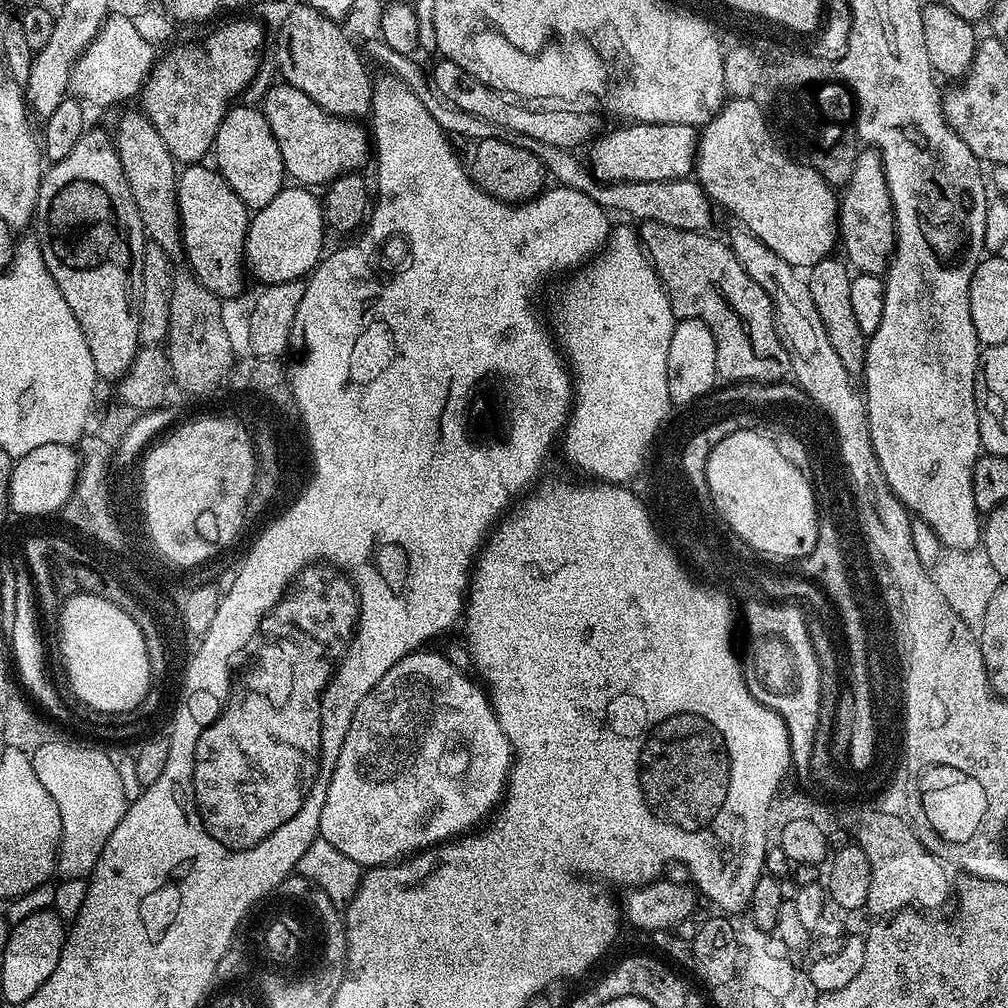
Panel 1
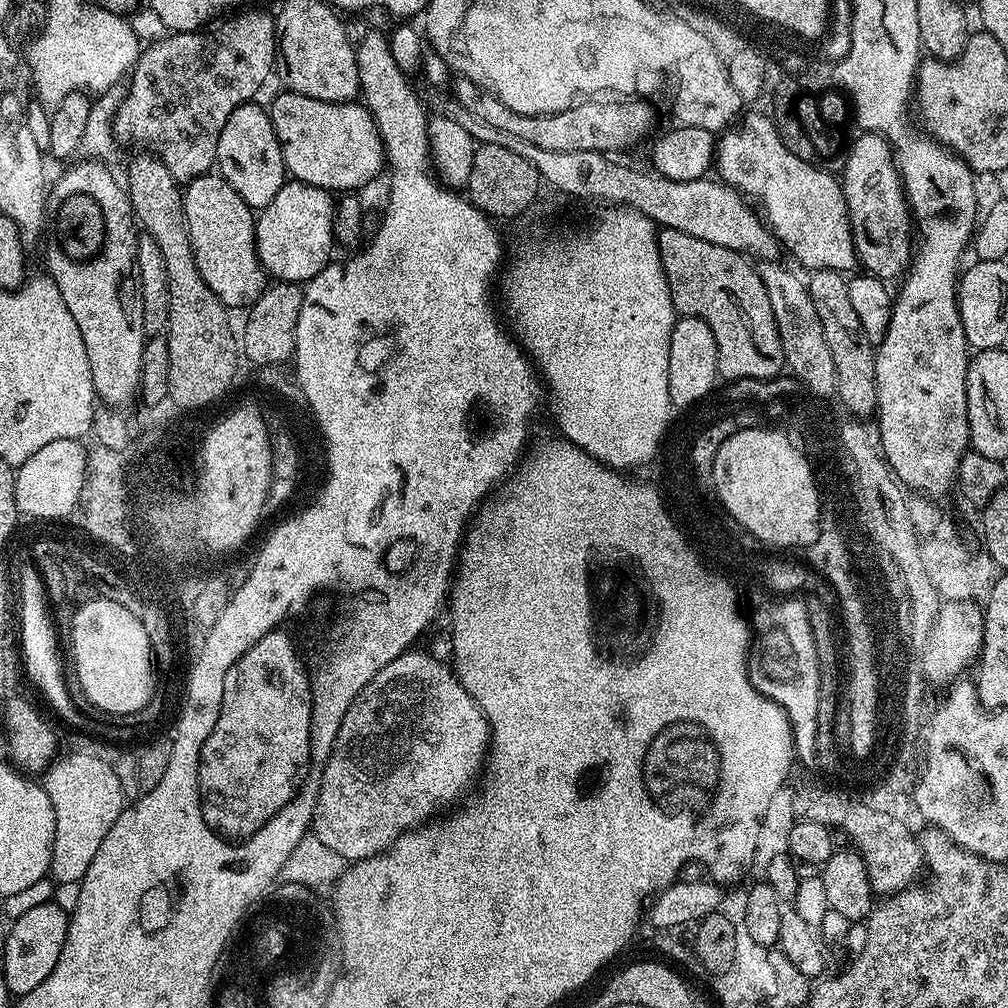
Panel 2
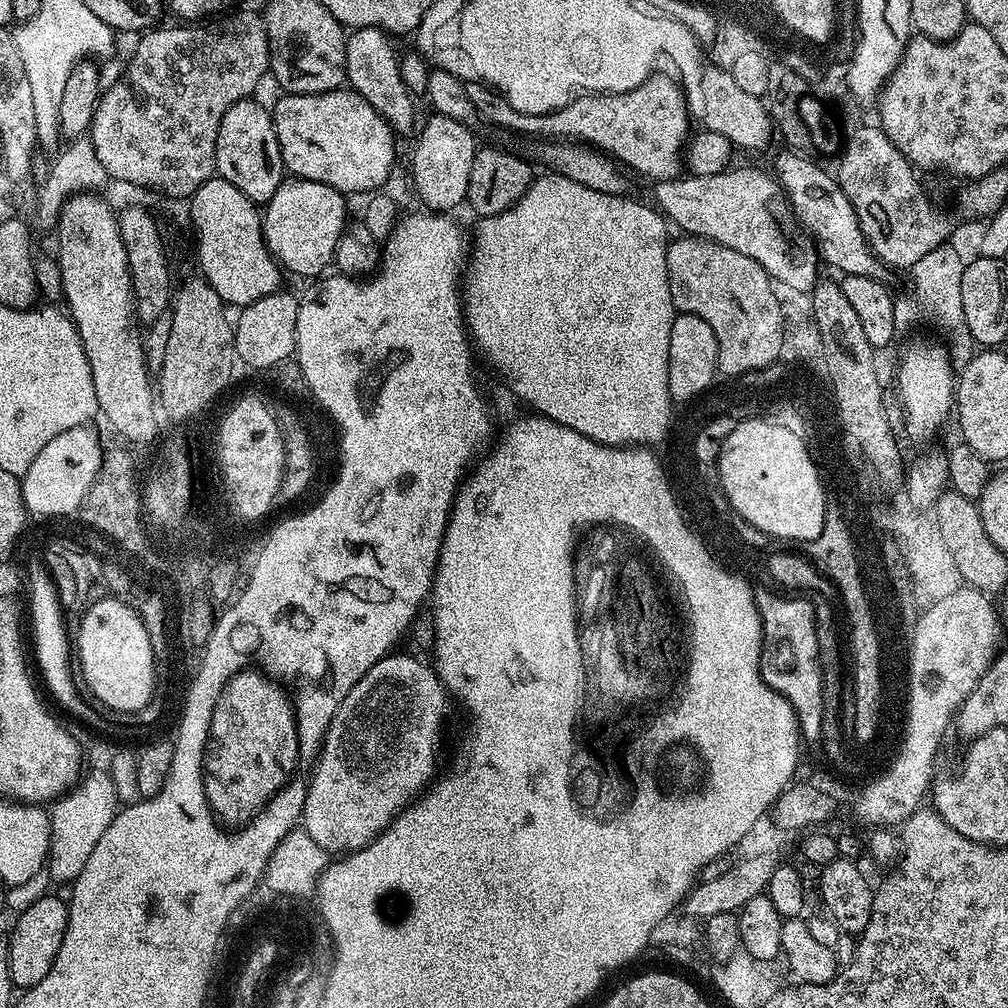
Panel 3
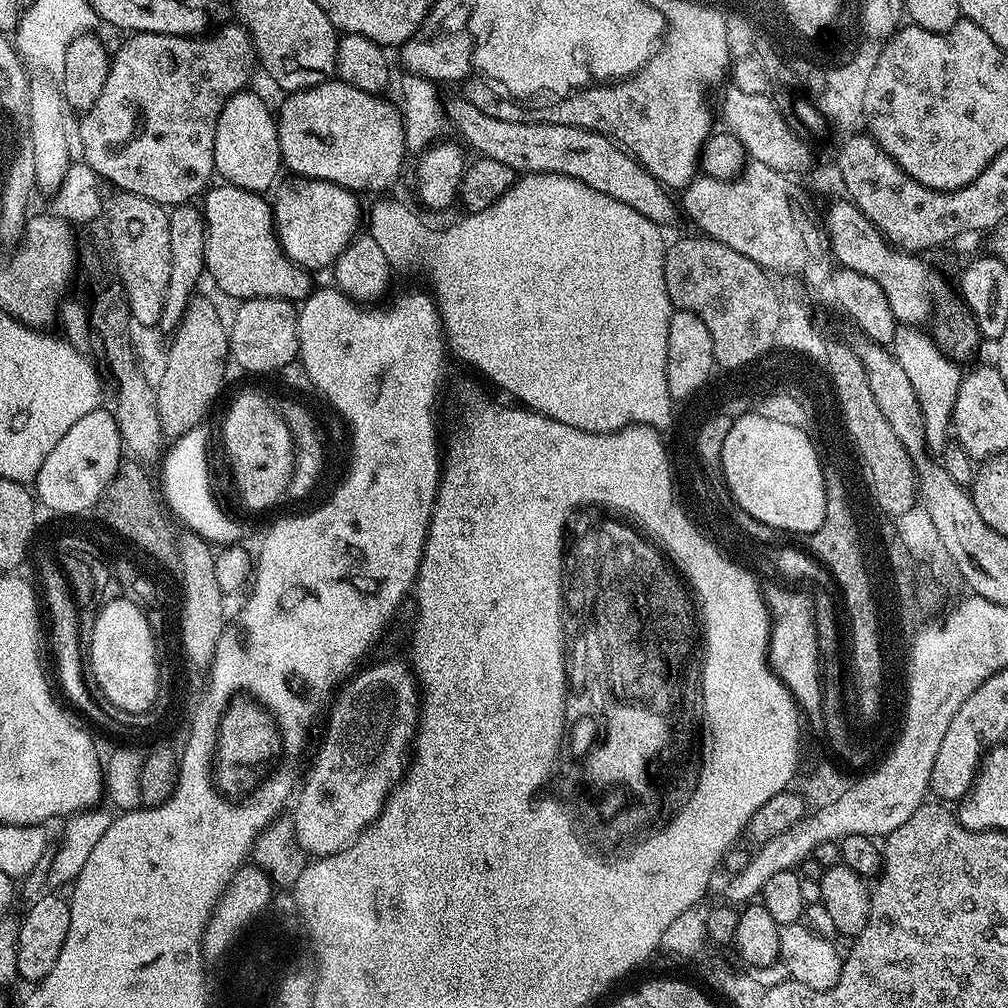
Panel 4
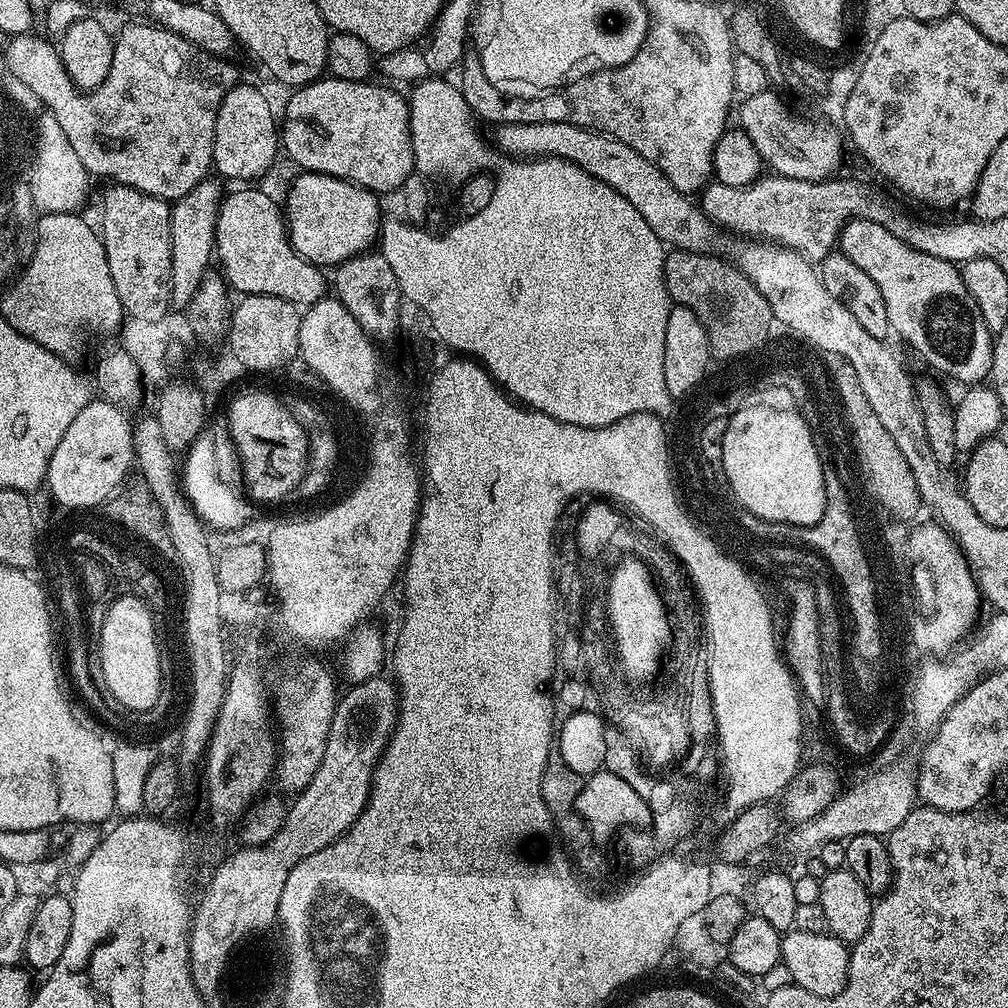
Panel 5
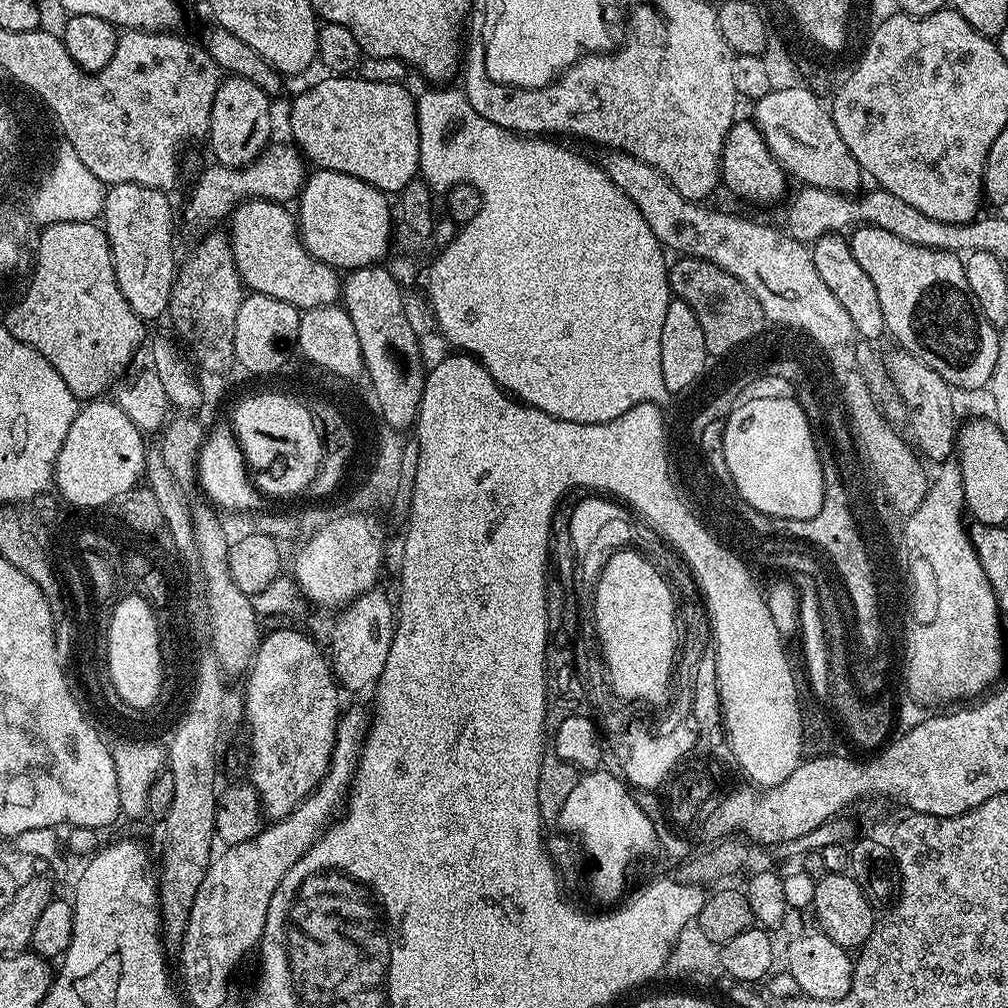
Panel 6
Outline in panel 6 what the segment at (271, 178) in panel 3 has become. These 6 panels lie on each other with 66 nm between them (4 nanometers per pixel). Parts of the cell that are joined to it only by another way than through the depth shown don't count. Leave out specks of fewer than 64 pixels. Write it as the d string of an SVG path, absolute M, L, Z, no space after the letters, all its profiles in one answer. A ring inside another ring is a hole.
M228 74L214 94L214 106L210 110L210 126L206 144L216 155L215 163L221 168L244 168L252 160L257 160L268 147L272 136L272 104L269 93L264 92L254 82L246 78Z

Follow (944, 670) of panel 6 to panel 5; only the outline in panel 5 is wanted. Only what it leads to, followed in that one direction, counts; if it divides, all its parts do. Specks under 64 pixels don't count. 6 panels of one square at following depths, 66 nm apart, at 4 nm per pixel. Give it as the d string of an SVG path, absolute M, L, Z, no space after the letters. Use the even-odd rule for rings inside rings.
M917 523L917 528L908 536L908 556L913 564L912 586L916 600L915 610L910 612L913 617L910 625L914 642L919 644L923 654L944 654L955 649L977 627L976 615L980 612L982 597L970 566L960 547L956 545L956 539L945 528L941 528L939 523L931 523Z

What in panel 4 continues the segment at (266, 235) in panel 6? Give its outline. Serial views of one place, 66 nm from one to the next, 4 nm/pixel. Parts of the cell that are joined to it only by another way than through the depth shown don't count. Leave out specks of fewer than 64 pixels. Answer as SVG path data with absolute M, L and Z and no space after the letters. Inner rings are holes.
M223 182L217 183L215 186L209 187L203 193L202 211L204 214L204 266L207 275L212 276L212 280L225 292L228 296L233 296L233 301L239 302L241 300L253 300L254 298L278 298L279 300L291 300L293 302L302 302L314 290L314 283L310 277L309 269L299 268L293 260L289 258L282 250L280 239L276 236L276 223L272 217L272 204L269 201L264 201L265 197L258 192L251 192L250 190L242 190L233 184L226 184Z

